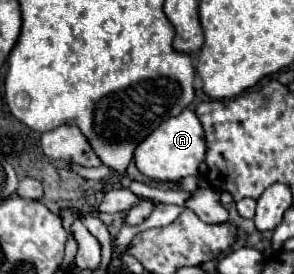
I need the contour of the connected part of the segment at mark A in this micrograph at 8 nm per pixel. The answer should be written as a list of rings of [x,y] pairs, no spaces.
[[[185,109],[179,117],[171,117],[161,123],[139,147],[135,149],[135,163],[139,171],[155,181],[181,181],[191,175],[199,175],[199,165],[205,159],[205,131],[195,111]]]

